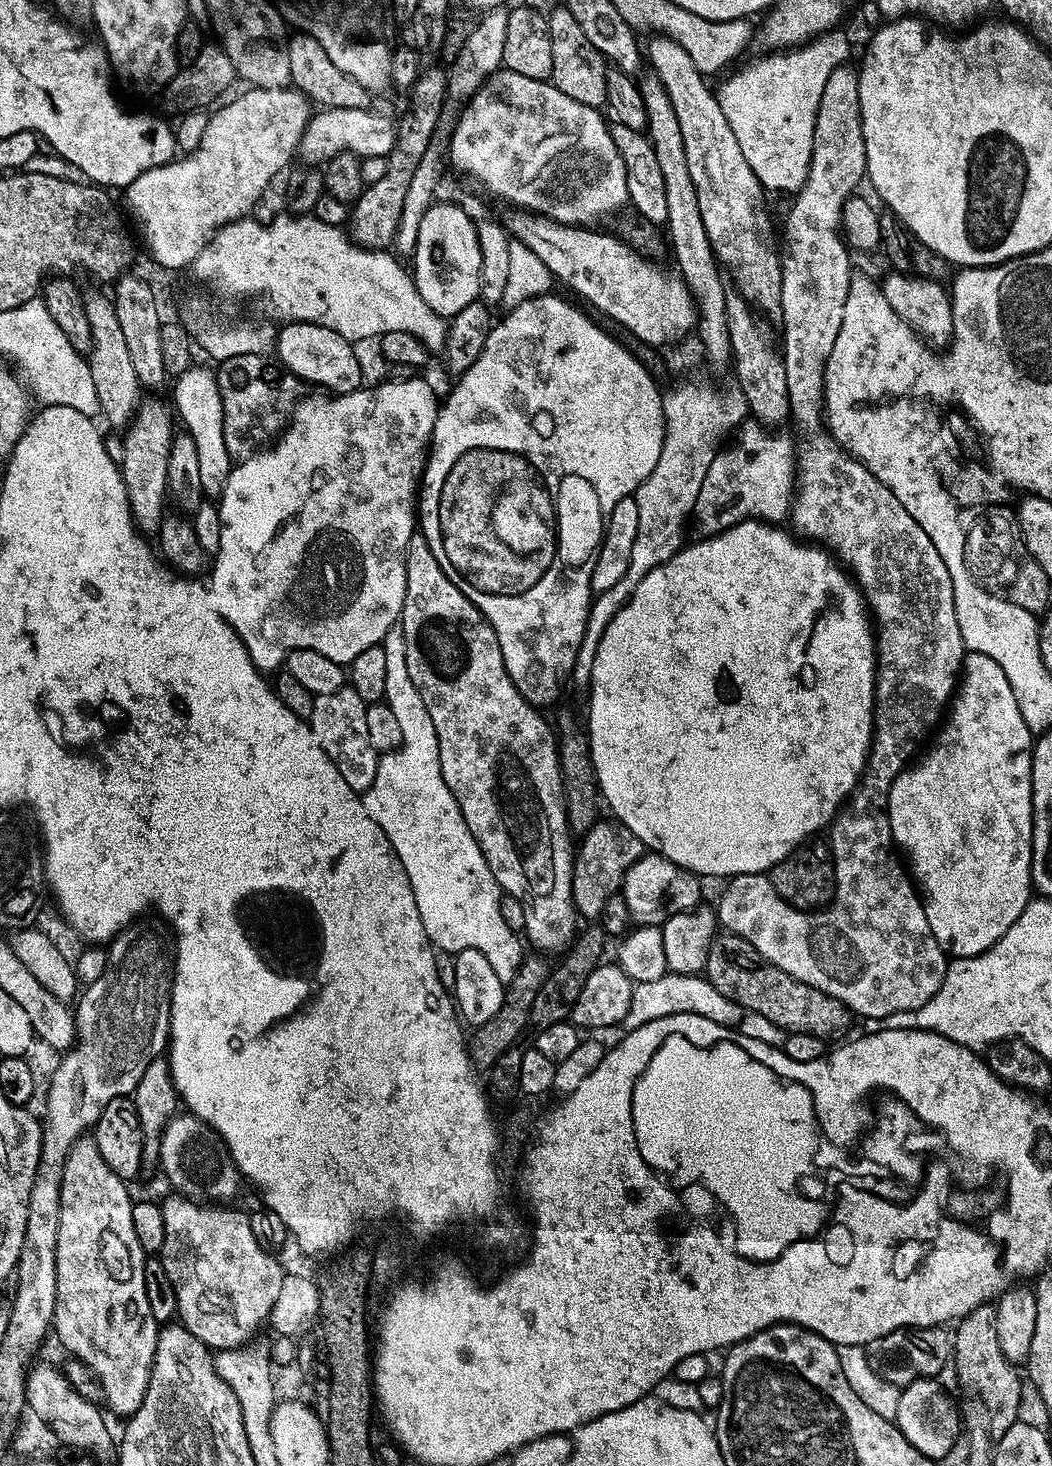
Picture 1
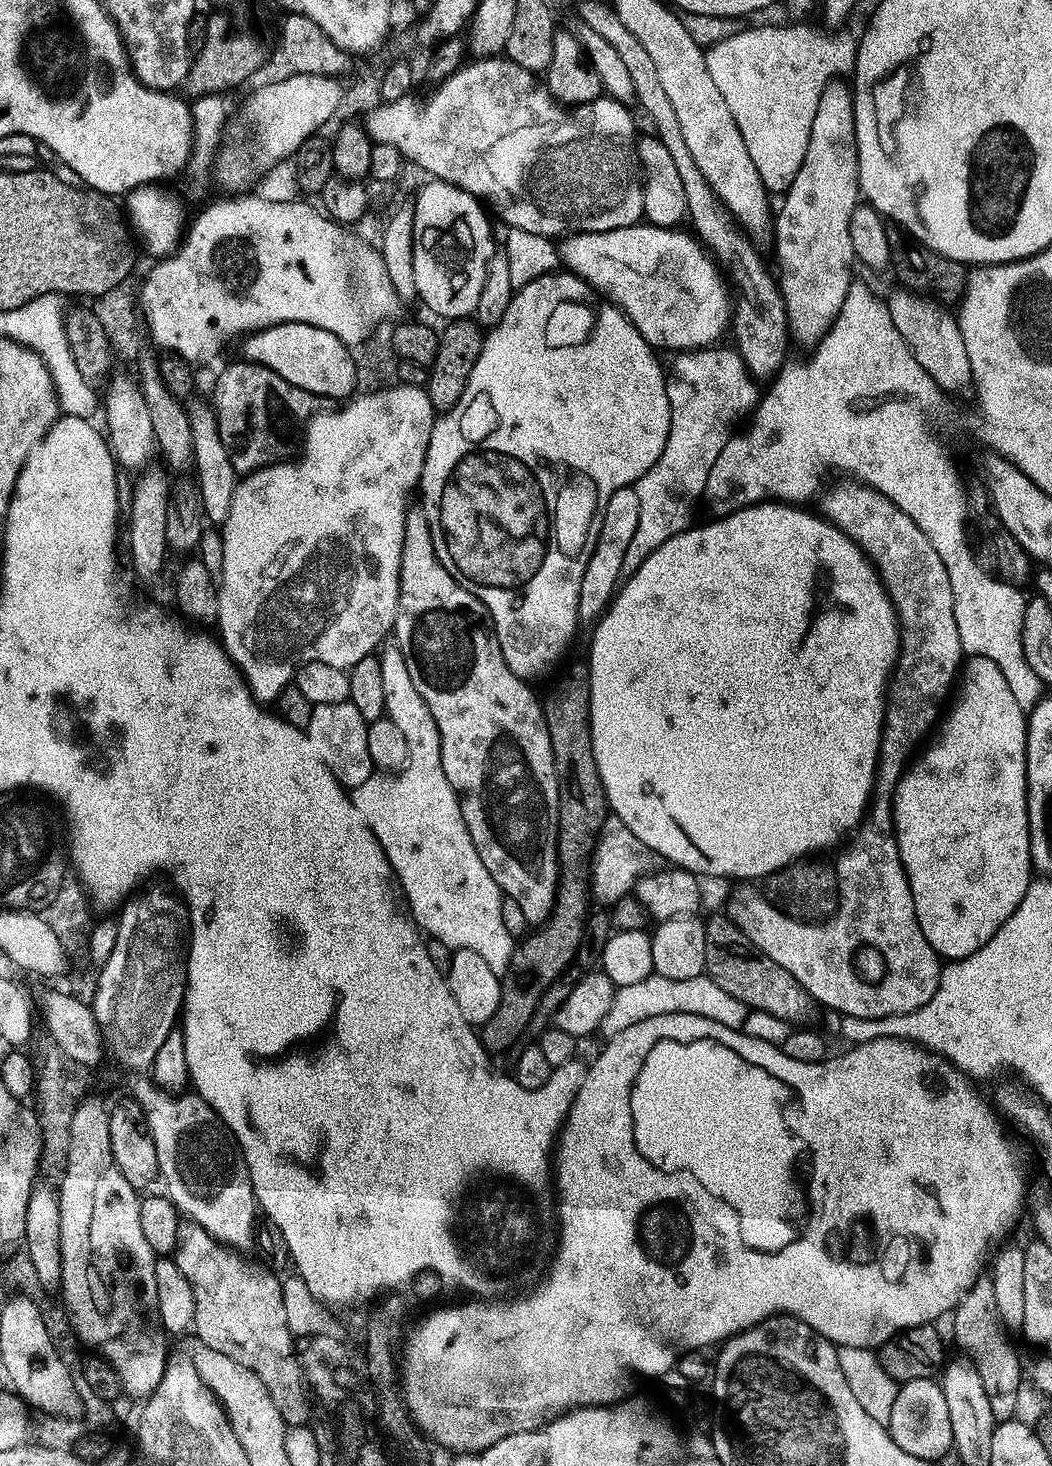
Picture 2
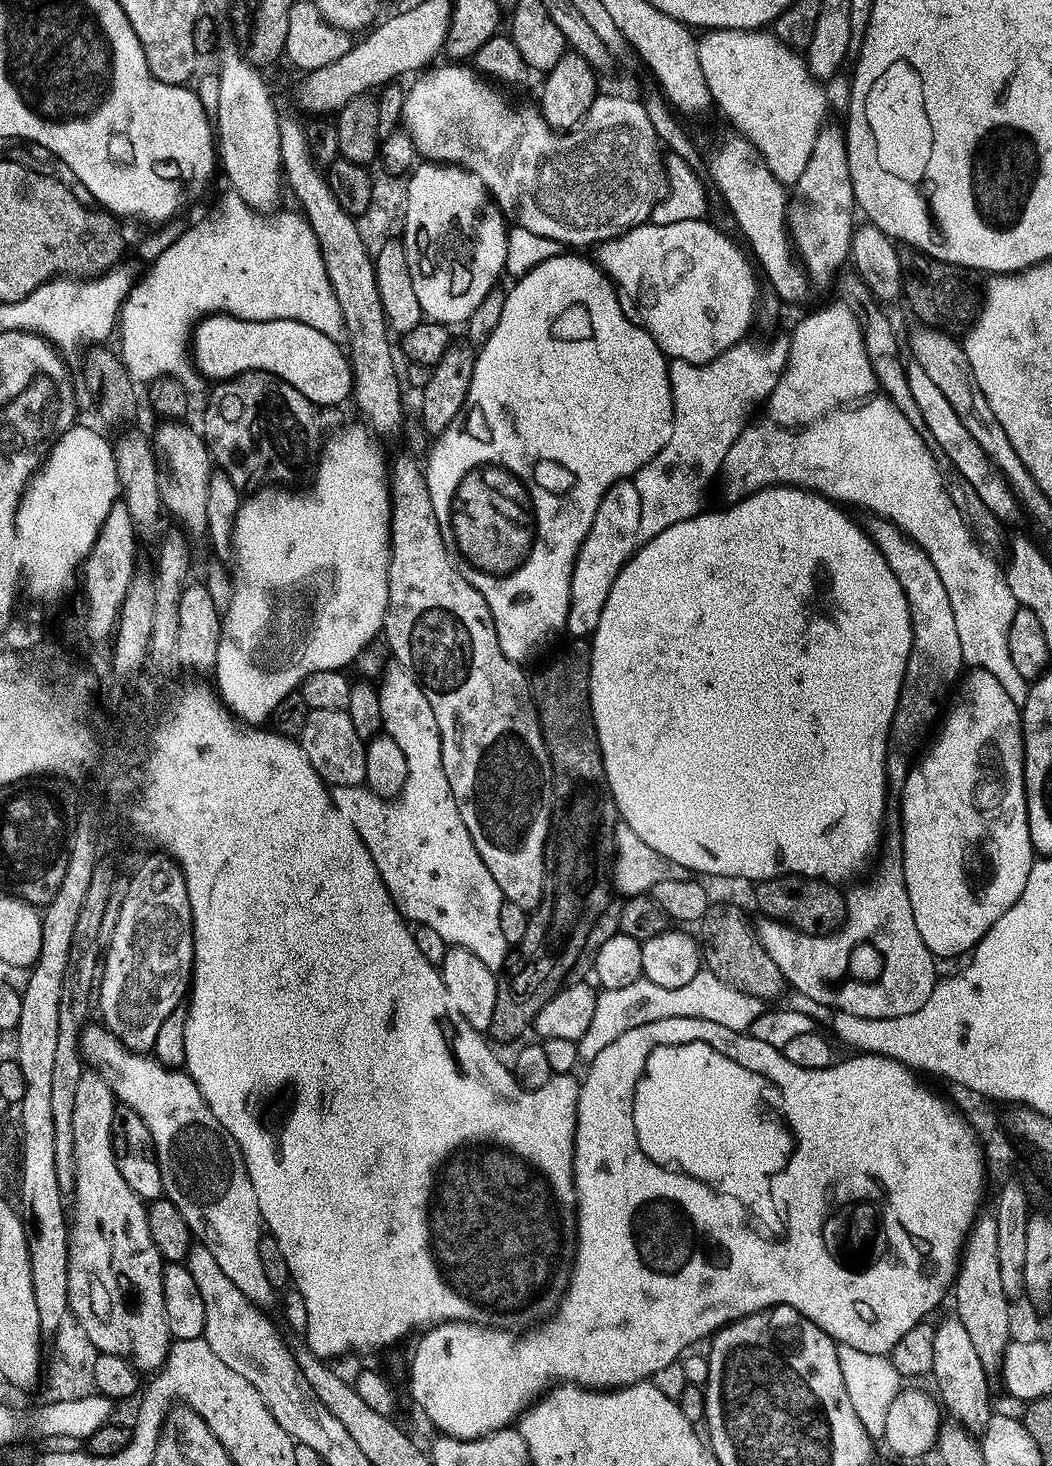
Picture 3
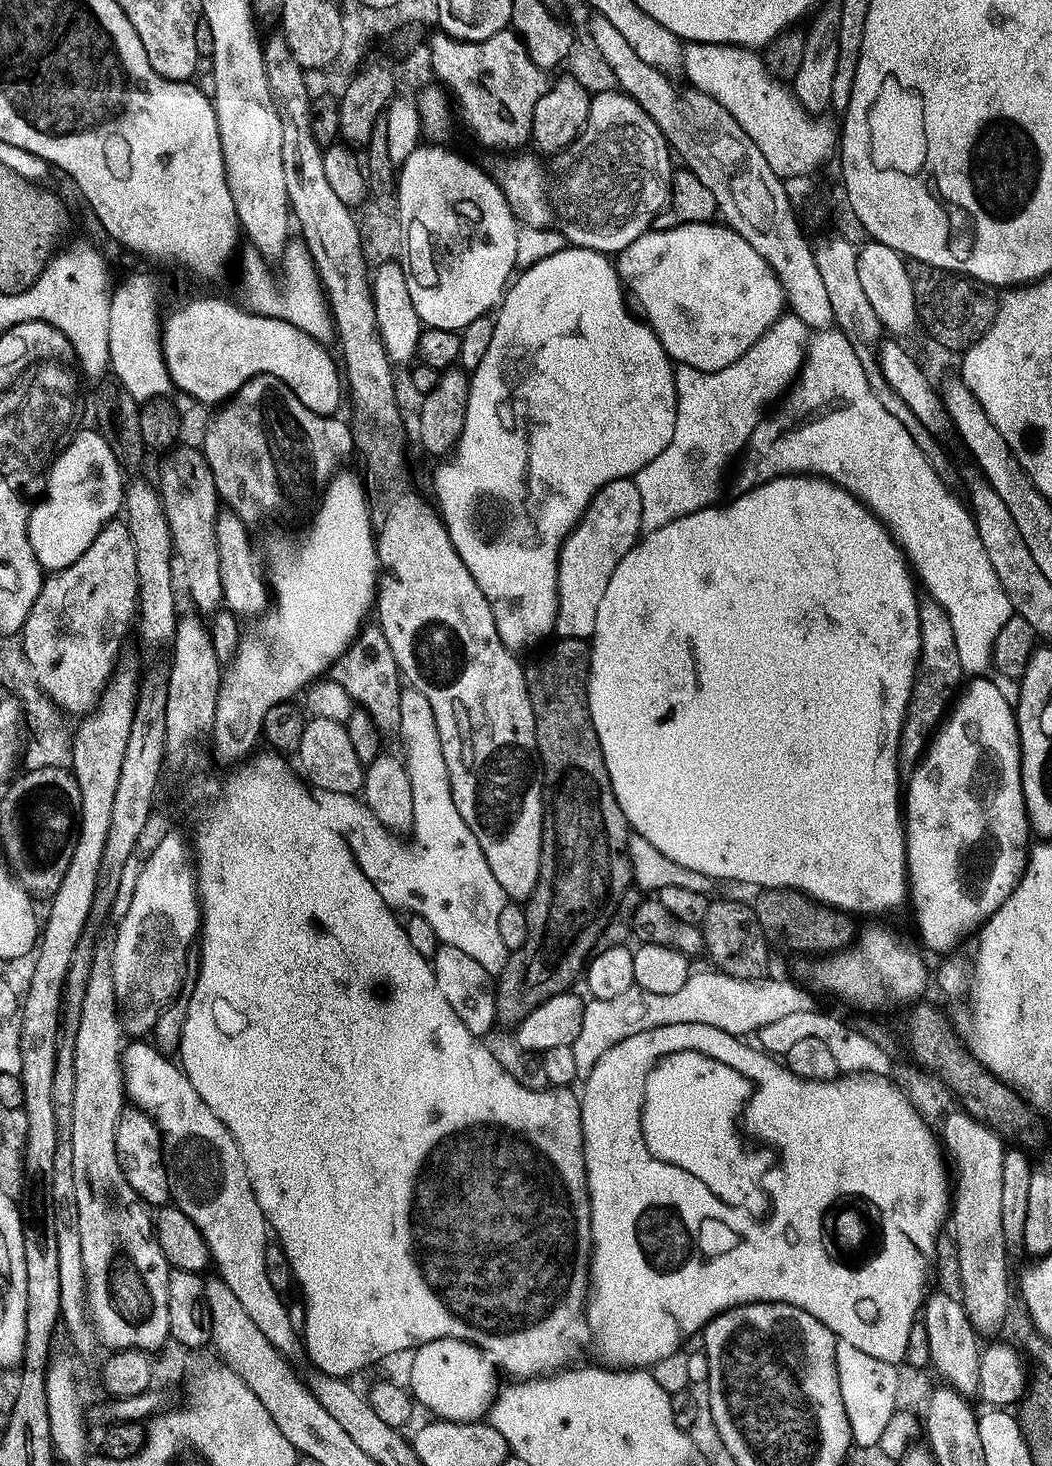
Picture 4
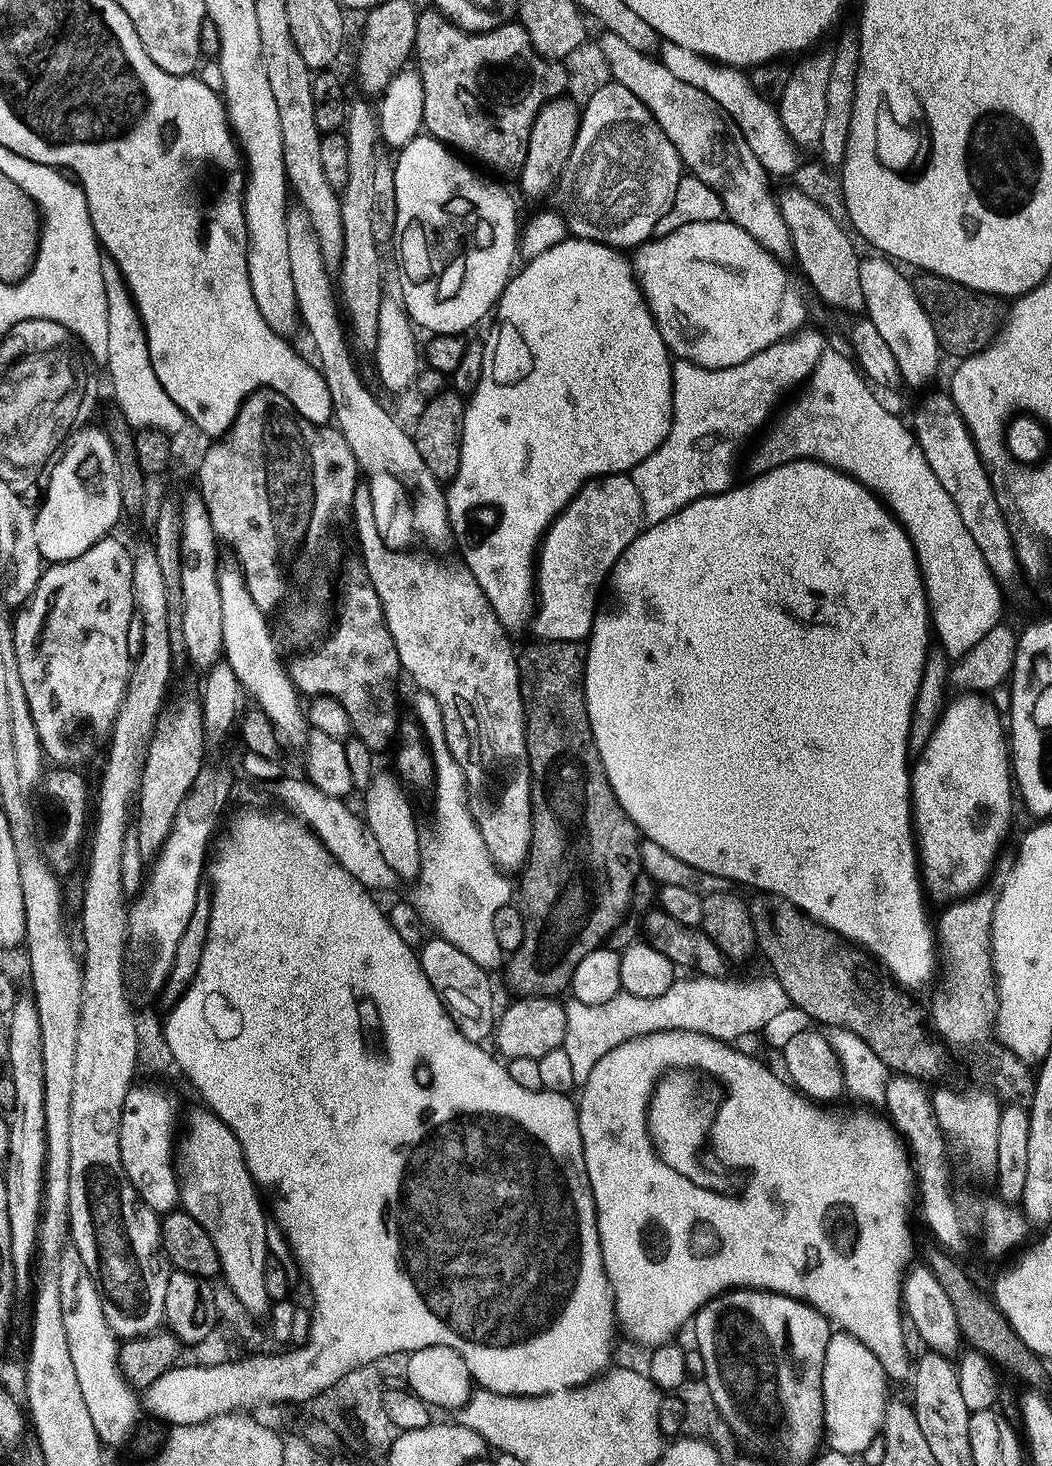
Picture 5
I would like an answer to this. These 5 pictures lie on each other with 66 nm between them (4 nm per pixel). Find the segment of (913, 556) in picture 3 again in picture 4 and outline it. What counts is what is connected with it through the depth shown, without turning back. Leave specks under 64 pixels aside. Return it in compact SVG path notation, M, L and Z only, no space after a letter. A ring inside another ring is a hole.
M925 599L920 606L920 662L916 665L916 680L912 683L908 712L900 731L898 763L901 773L911 773L919 764L930 737L945 719L953 703L954 693L961 687L960 676L962 677L962 669L958 662L958 646L954 646L954 632L950 630L948 615L935 600Z

